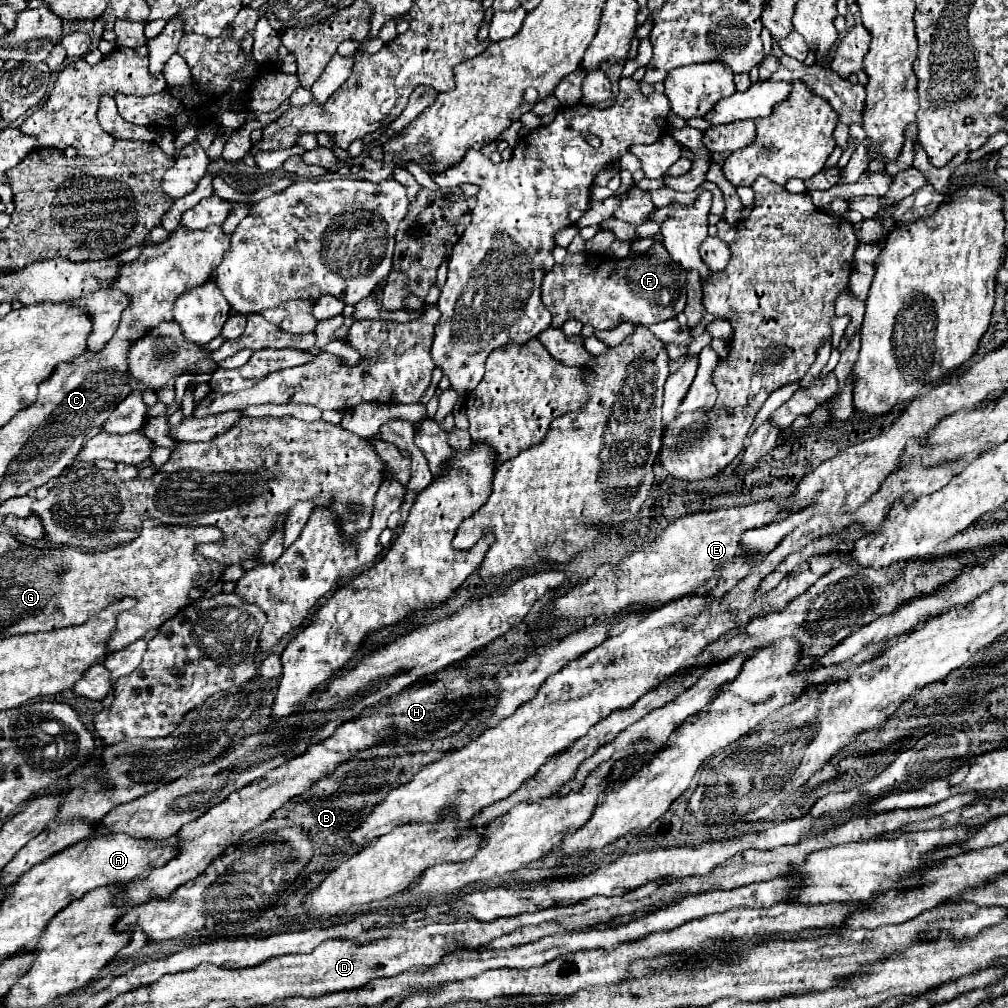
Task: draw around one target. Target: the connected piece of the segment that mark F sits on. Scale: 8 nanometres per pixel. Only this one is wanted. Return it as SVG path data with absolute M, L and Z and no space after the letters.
M653 245L643 255L629 255L615 269L609 261L563 263L543 277L541 285L543 305L553 315L553 327L561 327L567 319L579 319L595 329L615 329L621 323L659 323L675 319L687 301L685 273L669 257L663 245Z

